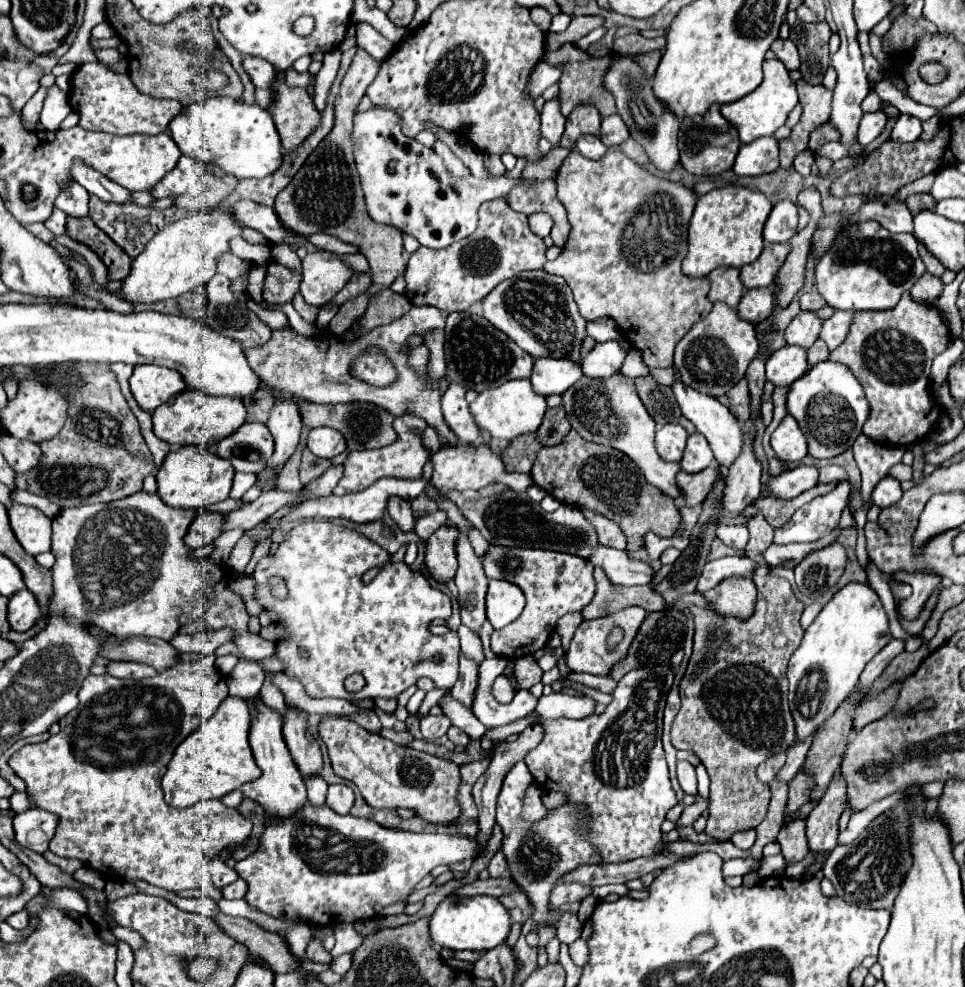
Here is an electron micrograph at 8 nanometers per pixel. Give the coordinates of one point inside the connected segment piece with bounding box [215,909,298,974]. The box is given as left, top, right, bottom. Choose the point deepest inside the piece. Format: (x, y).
(267, 944)

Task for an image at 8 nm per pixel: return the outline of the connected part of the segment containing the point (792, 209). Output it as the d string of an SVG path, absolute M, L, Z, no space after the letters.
M780 200L766 224L763 228L763 239L766 244L774 244L774 242L788 242L794 234L796 234L796 226L798 226L798 210L790 200Z

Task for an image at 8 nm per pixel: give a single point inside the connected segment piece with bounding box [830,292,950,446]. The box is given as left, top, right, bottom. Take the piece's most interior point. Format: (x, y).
(901, 411)

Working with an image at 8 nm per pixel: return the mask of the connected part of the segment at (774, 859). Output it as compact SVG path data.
M777 854L774 856L768 856L763 858L760 870L758 874L761 879L769 878L773 875L775 870L786 868L786 862L782 854Z

